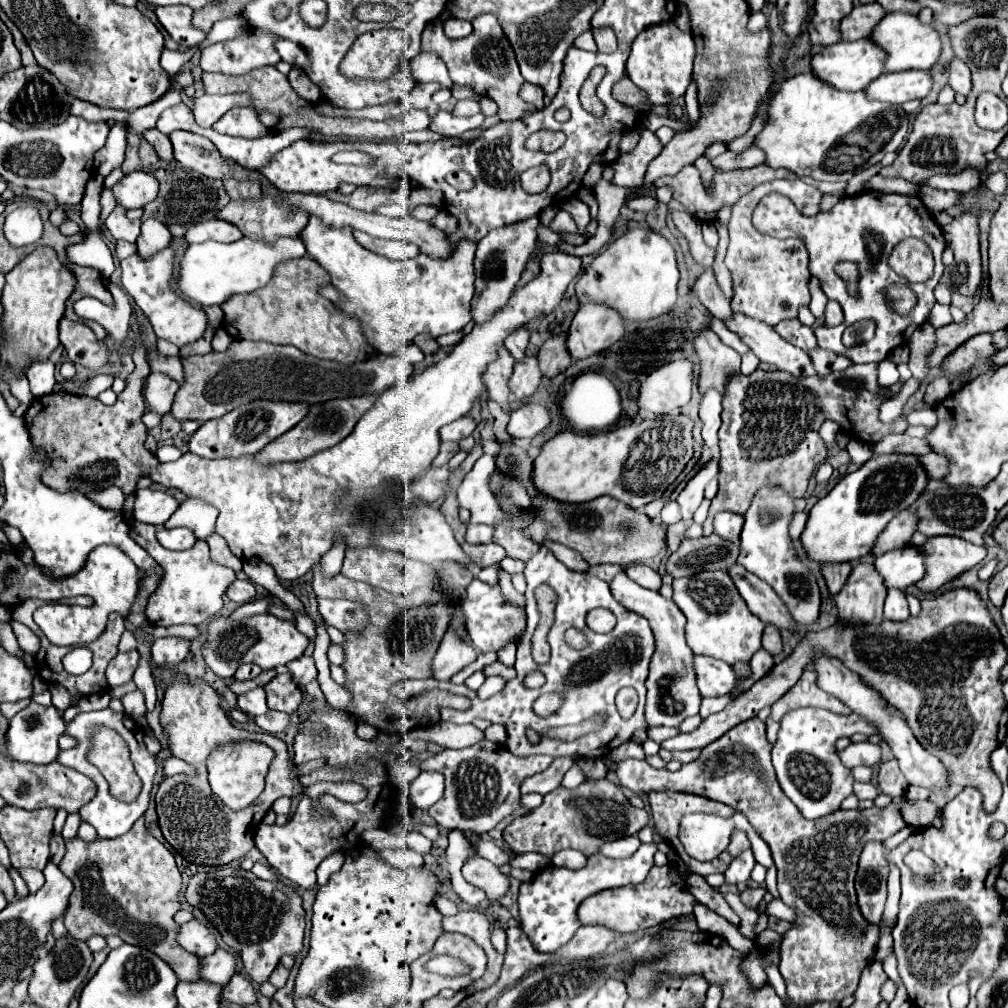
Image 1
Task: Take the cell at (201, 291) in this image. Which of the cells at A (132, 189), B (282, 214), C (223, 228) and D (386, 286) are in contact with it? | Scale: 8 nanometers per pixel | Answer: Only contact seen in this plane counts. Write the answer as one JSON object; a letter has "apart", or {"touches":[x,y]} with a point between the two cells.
{"A":"apart","B":{"touches":[270,242]},"C":{"touches":[215,240]},"D":{"touches":[305,245]}}

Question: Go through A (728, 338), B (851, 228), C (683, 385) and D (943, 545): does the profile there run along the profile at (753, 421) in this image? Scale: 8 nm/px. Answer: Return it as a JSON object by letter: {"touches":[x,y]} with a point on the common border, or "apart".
{"A":"apart","B":{"touches":[866,362]},"C":"apart","D":"apart"}

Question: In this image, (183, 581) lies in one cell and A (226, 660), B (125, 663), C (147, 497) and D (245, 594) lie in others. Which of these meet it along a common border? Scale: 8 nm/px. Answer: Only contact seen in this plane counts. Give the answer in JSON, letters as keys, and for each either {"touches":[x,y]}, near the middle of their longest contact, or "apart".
{"A":{"touches":[212,618]},"B":"apart","C":{"touches":[143,522]},"D":{"touches":[228,584]}}

